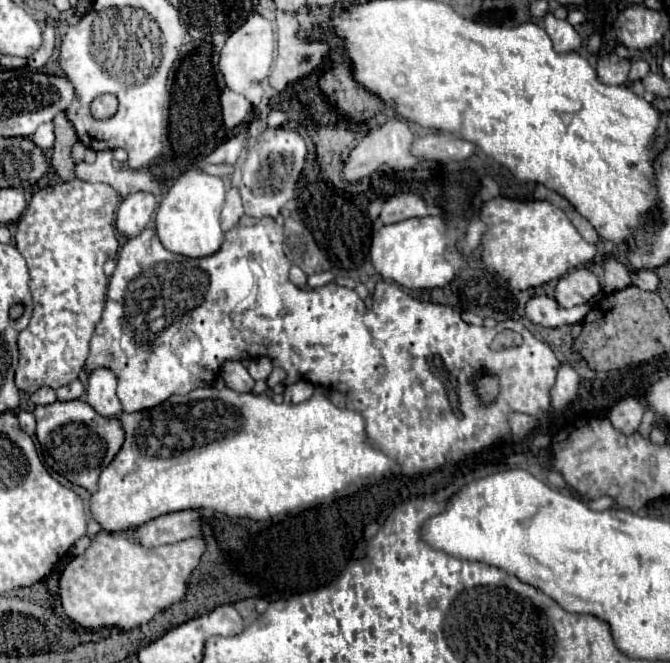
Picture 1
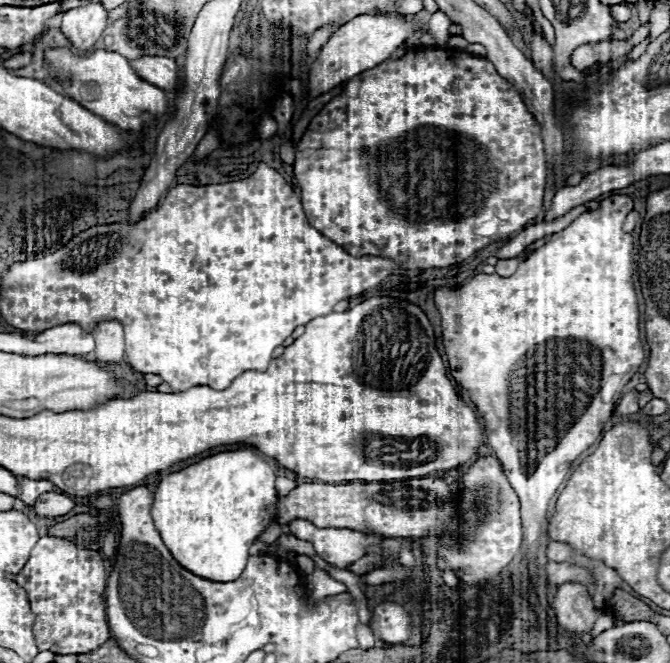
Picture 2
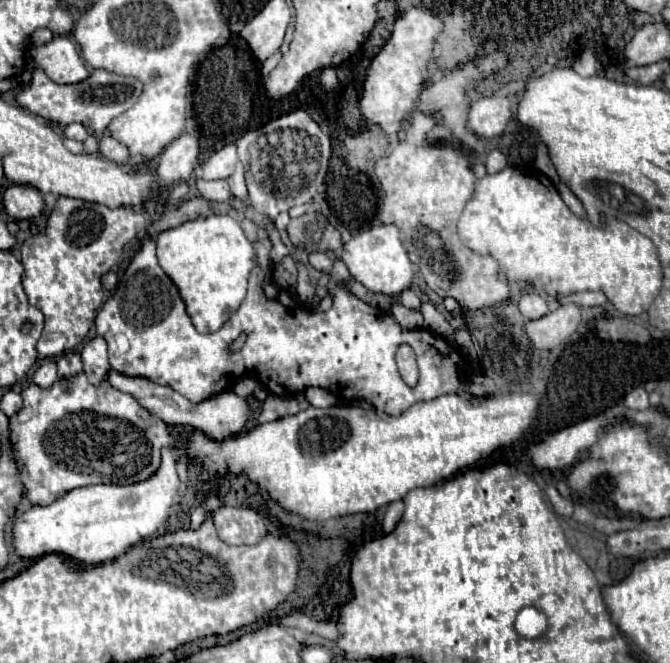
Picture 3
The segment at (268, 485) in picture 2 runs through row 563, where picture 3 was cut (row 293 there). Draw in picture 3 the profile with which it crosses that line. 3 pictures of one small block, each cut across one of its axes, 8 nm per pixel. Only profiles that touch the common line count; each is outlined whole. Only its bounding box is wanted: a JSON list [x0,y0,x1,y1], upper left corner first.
[156,214,254,334]

